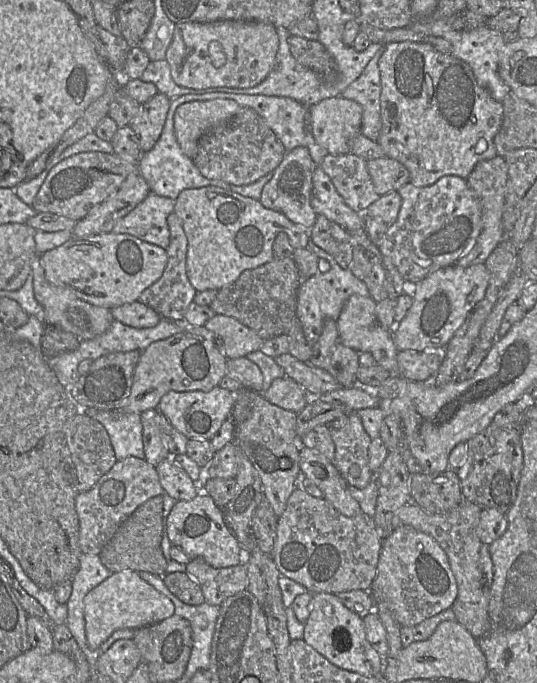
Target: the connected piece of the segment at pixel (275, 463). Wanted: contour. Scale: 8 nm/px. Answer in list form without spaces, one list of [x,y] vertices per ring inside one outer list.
[[[263,395],[246,420],[234,426],[234,441],[258,472],[263,497],[270,503],[274,514],[280,517],[287,501],[297,487],[299,467],[299,439],[296,435],[297,414],[271,404]]]

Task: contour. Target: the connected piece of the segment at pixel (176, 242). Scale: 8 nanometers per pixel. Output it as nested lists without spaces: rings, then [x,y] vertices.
[[[173,212],[167,218],[167,225],[170,232],[170,243],[166,249],[167,265],[162,276],[141,293],[138,301],[152,308],[162,319],[179,321],[185,320],[184,314],[193,302],[197,291],[190,284],[186,275],[187,238],[181,220]]]

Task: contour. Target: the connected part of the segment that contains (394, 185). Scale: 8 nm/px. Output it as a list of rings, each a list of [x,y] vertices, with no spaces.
[[[387,156],[367,161],[367,169],[375,192],[379,196],[398,191],[403,185],[410,182],[407,168],[401,162]]]

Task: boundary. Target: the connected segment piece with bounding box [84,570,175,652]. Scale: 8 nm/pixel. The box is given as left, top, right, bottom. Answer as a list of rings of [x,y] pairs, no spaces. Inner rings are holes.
[[[125,570],[112,573],[90,590],[84,598],[85,632],[88,648],[97,652],[101,645],[117,630],[138,629],[159,623],[175,614],[173,602],[144,581],[138,571]]]

